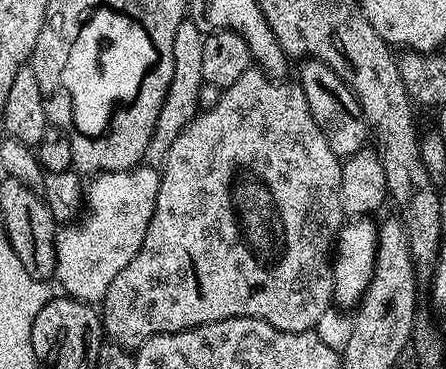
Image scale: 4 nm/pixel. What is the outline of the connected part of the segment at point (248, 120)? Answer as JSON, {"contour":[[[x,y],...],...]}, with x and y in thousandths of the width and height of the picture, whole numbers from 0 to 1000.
{"contour":[[[561,182],[513,241],[502,244],[482,279],[482,290],[444,304],[433,331],[392,377],[383,409],[374,409],[370,447],[357,461],[361,493],[357,528],[348,539],[348,572],[321,648],[321,669],[258,745],[249,778],[240,778],[235,813],[224,818],[226,889],[233,911],[251,932],[271,935],[278,946],[305,951],[321,927],[359,902],[397,902],[404,892],[435,892],[439,881],[482,875],[500,864],[561,859],[590,864],[626,897],[691,902],[709,894],[724,843],[749,824],[747,810],[747,710],[742,705],[756,661],[756,629],[778,596],[776,577],[762,556],[762,474],[767,439],[733,398],[715,333],[688,290],[688,257],[679,257],[673,228],[648,222],[648,214],[614,214],[583,182]]]}

